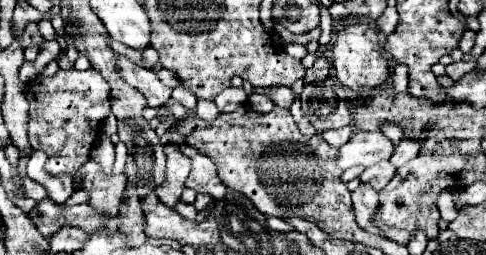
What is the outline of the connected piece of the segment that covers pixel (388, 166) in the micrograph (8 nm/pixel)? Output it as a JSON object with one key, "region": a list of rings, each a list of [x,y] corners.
{"region":[[[380,161],[372,167],[368,167],[362,175],[360,175],[360,181],[364,183],[370,183],[376,191],[384,189],[386,183],[396,175],[396,167],[390,163],[390,161]]]}

